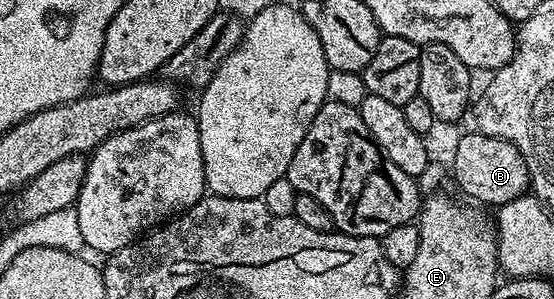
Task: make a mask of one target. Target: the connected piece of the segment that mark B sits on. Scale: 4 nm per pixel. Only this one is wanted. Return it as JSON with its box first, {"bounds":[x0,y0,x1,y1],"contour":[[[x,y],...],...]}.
{"bounds":[453,131,530,207],"contour":[[[480,131],[472,132],[463,134],[453,149],[453,177],[458,187],[470,197],[468,200],[500,207],[525,195],[530,184],[523,155],[519,155],[519,151],[509,141]]]}

